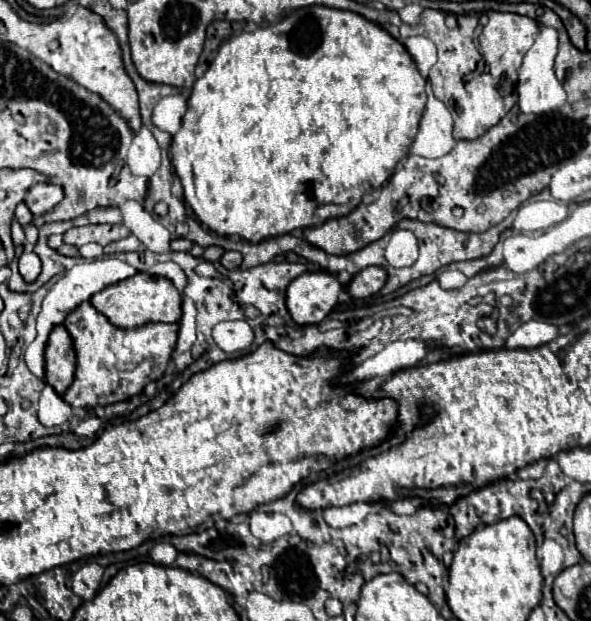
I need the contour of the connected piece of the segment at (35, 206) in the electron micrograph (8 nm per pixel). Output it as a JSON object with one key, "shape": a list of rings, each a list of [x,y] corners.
{"shape":[[[40,182],[28,190],[24,202],[32,210],[34,216],[40,216],[40,214],[52,210],[58,202],[62,202],[62,198],[64,198],[62,186],[50,184],[50,182]]]}

